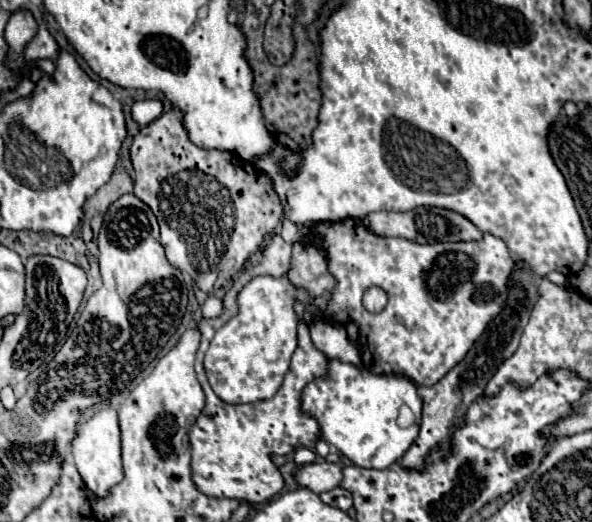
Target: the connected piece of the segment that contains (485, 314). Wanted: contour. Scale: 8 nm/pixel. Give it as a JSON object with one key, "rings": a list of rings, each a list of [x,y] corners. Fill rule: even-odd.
{"rings":[[[347,218],[347,220],[339,220],[339,222],[319,222],[311,228],[309,232],[309,238],[315,240],[321,248],[321,252],[325,254],[325,262],[327,262],[327,268],[329,268],[329,274],[335,278],[335,286],[331,290],[331,298],[327,302],[327,318],[339,326],[343,326],[343,322],[355,322],[359,326],[359,352],[361,352],[361,362],[367,366],[367,370],[375,372],[375,374],[405,374],[409,376],[417,386],[433,386],[435,382],[439,382],[467,352],[469,348],[475,344],[475,340],[483,334],[485,326],[501,312],[503,304],[505,304],[505,296],[507,296],[507,280],[509,280],[509,274],[515,266],[515,258],[511,256],[511,252],[507,250],[507,246],[503,244],[501,238],[495,238],[491,234],[485,234],[485,238],[481,242],[437,242],[437,244],[417,244],[417,242],[409,242],[405,238],[381,238],[381,236],[375,236],[369,228],[365,228],[365,224],[361,220],[355,220],[355,218]],[[371,286],[381,286],[387,296],[389,296],[389,302],[385,306],[383,312],[379,314],[371,314],[363,308],[363,302],[361,302],[361,296],[367,288]]]}

